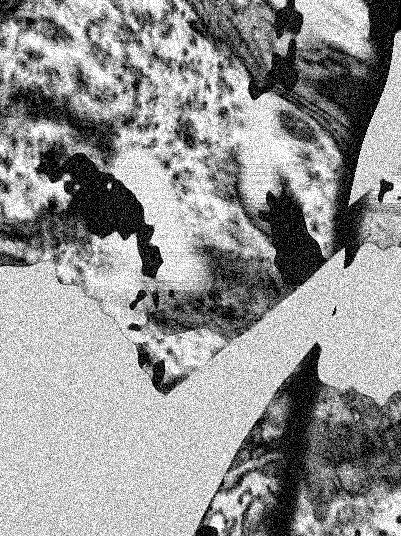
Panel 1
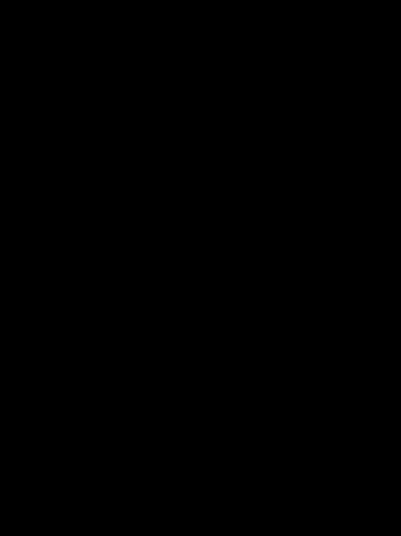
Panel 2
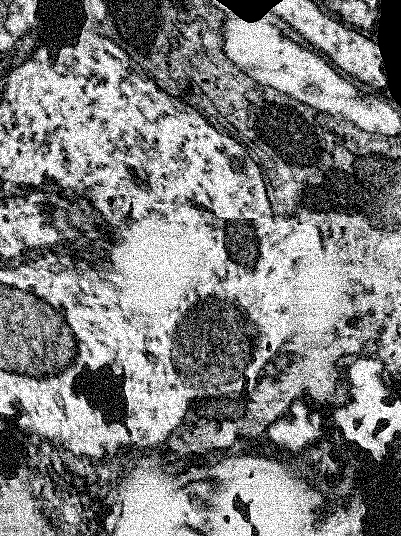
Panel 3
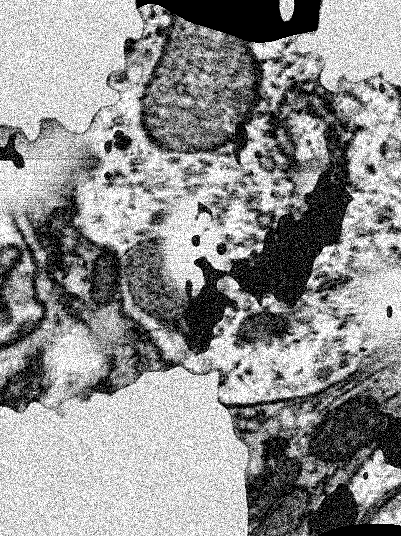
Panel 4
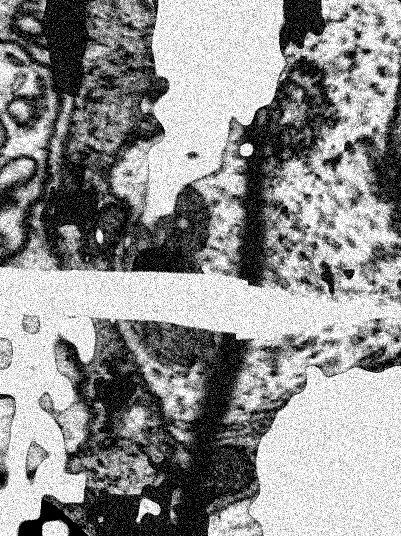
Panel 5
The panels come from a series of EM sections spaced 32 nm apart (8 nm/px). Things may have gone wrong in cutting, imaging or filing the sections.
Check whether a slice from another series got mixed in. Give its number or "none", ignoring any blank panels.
none

